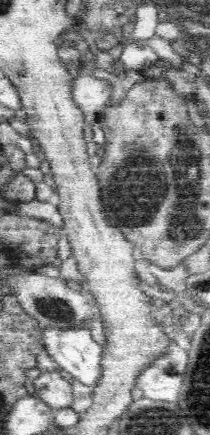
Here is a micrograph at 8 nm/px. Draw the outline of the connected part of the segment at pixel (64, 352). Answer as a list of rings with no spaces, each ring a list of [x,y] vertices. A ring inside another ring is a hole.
[[[90,321],[82,323],[82,325],[76,325],[76,327],[70,327],[70,329],[42,326],[40,345],[62,370],[68,371],[74,379],[84,384],[84,386],[94,389],[101,381],[103,375],[102,347],[90,334]]]

